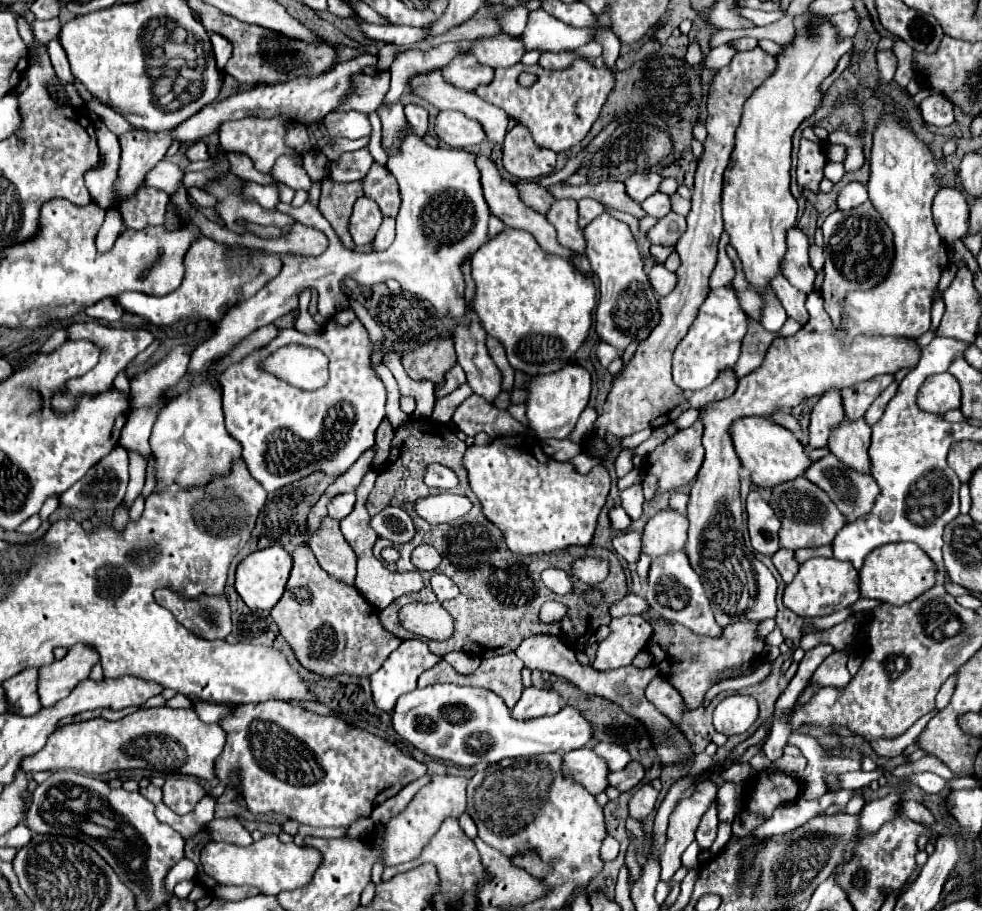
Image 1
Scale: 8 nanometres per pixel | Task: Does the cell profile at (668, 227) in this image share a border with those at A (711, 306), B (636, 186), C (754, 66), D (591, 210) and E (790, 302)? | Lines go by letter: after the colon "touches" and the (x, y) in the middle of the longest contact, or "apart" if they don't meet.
A: apart
B: apart
C: touches (683, 232)
D: apart
E: apart

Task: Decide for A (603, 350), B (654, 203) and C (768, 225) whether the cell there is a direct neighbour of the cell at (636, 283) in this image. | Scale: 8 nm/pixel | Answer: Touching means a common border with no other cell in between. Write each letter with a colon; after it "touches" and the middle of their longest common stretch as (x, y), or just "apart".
A: touches (611, 345)
B: apart
C: apart

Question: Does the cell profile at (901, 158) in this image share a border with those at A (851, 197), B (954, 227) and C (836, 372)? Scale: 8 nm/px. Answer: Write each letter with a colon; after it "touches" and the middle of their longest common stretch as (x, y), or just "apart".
A: touches (867, 192)
B: touches (933, 220)
C: touches (868, 336)

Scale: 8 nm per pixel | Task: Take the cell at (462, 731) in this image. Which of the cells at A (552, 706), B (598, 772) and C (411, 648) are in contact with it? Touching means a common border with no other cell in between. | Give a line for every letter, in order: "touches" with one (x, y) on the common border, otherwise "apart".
A: touches (532, 717)
B: touches (576, 749)
C: touches (399, 696)

